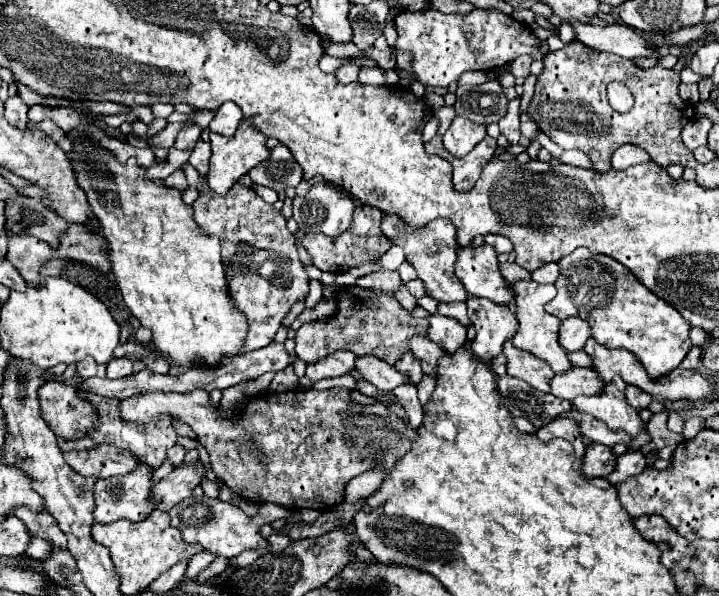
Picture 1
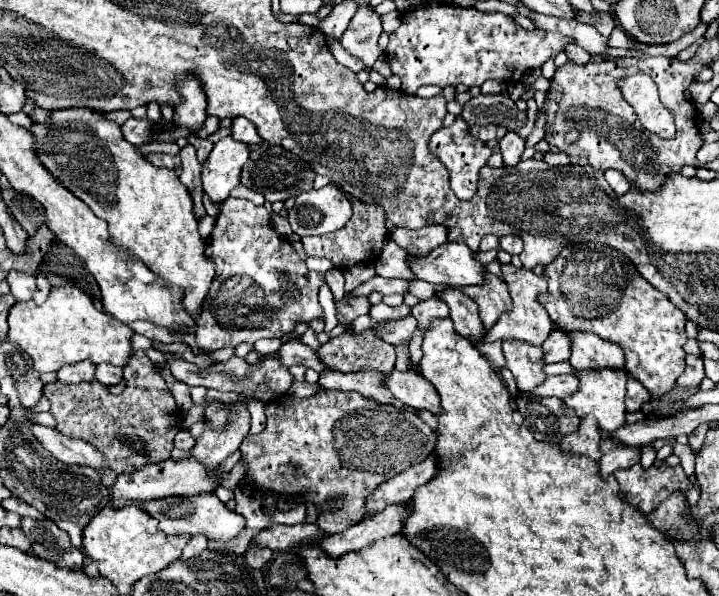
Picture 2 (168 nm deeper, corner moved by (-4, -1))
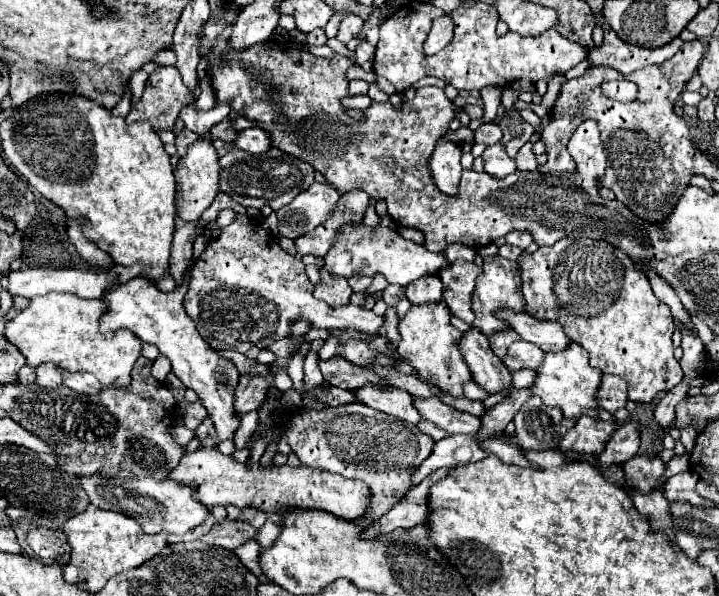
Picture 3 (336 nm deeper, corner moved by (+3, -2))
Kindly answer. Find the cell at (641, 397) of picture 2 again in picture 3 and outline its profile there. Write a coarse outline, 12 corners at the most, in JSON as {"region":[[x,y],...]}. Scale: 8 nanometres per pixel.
{"region":[[613,375],[601,379],[597,399],[617,413],[629,401],[627,383]]}

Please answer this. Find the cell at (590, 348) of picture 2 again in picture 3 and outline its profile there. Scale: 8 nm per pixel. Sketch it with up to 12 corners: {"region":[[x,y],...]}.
{"region":[[497,311],[513,331],[545,353],[571,343],[559,323]]}

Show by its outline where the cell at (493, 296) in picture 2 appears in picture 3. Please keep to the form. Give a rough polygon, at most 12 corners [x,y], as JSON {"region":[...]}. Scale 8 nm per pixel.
{"region":[[457,261],[439,271],[453,315],[473,323],[481,267]]}

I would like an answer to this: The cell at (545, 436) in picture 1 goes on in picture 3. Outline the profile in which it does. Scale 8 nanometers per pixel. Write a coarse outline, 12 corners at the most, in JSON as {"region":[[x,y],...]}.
{"region":[[581,417],[561,439],[561,453],[599,455],[615,425]]}

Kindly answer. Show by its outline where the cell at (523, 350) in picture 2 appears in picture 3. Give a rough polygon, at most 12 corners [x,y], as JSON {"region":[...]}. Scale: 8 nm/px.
{"region":[[513,329],[489,337],[493,353],[501,359],[509,343],[519,341]]}

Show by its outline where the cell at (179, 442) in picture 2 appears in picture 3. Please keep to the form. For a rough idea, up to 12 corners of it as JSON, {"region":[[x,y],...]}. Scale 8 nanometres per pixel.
{"region":[[175,425],[173,441],[185,447],[195,433],[183,425]]}

